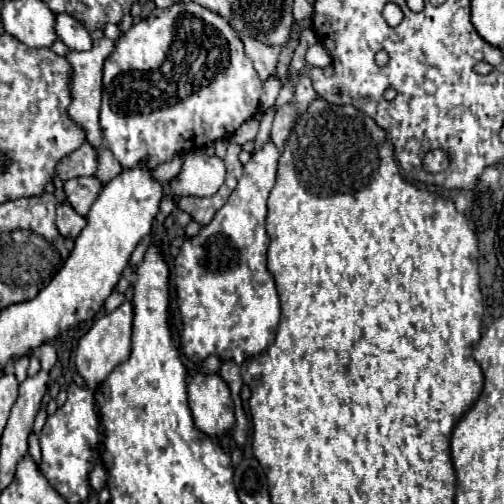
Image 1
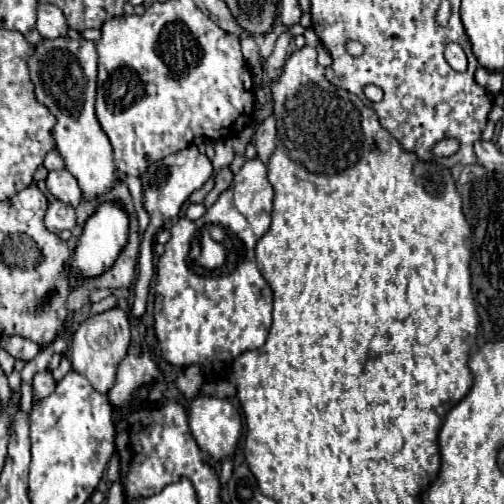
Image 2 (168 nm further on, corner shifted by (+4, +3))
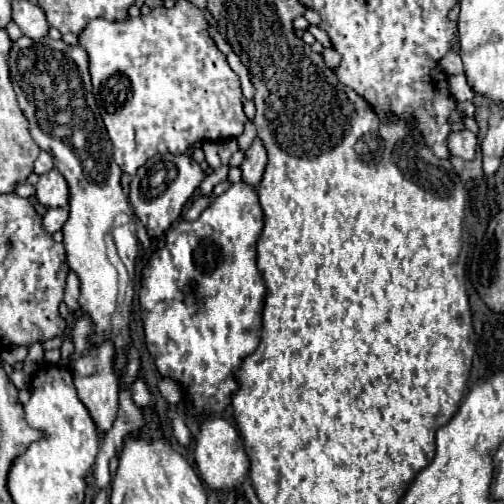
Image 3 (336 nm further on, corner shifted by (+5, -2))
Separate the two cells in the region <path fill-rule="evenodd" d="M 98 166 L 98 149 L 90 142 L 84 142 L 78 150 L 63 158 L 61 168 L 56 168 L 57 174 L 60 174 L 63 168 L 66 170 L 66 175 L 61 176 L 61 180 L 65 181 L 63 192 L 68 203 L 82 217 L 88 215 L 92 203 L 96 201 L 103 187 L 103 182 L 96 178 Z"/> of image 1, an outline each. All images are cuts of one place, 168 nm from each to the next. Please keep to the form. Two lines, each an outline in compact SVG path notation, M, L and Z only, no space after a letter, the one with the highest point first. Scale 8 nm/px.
M84 142L78 150L75 150L66 158L63 158L62 166L56 168L57 174L60 174L64 168L66 175L61 176L61 180L71 180L72 178L94 176L98 171L99 152L90 142Z
M85 176L66 180L63 188L68 203L76 210L77 214L85 217L88 215L92 203L100 195L103 182L94 176Z

